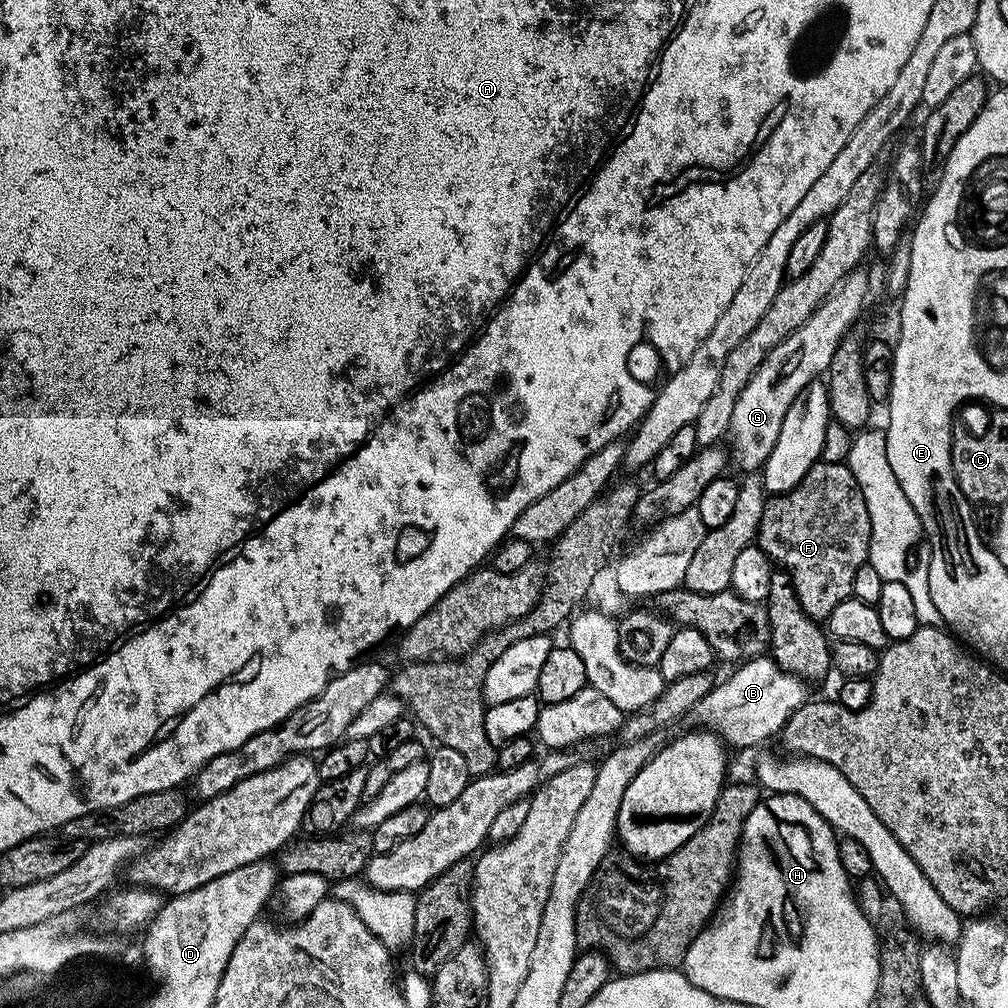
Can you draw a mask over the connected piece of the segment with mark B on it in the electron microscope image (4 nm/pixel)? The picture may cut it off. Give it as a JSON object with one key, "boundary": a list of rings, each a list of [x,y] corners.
{"boundary":[[[771,655],[756,656],[745,660],[729,680],[717,683],[696,705],[688,711],[687,723],[706,726],[716,733],[725,745],[752,748],[770,736],[775,737],[785,722],[809,699],[805,681],[784,672],[773,662]]]}

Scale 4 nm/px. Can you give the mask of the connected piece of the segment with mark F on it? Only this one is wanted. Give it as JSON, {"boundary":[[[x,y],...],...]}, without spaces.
{"boundary":[[[825,460],[810,466],[810,470],[804,475],[802,482],[794,486],[794,490],[772,494],[765,499],[762,522],[755,539],[760,549],[772,559],[773,565],[790,574],[802,610],[817,622],[827,621],[834,606],[852,596],[854,574],[858,574],[858,566],[868,563],[871,541],[872,527],[866,498],[854,474],[848,469],[847,463],[835,464]]]}

